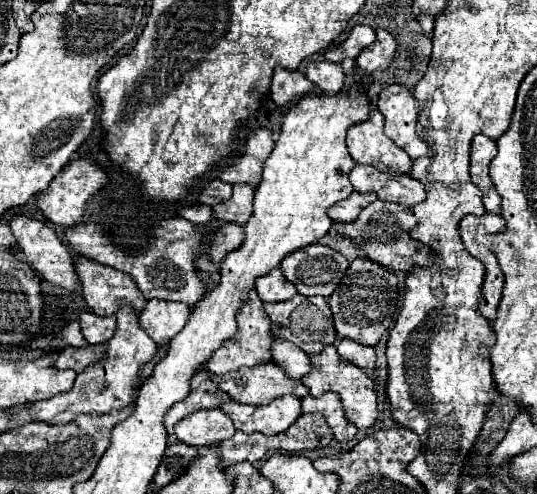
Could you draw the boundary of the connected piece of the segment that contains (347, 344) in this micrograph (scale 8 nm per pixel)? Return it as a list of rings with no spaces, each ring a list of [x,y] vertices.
[[[342,338],[340,344],[336,346],[336,350],[338,350],[338,354],[340,354],[344,360],[352,362],[354,366],[374,368],[376,356],[374,356],[374,348],[370,348],[370,346],[358,344],[358,342],[354,342],[352,338]]]

